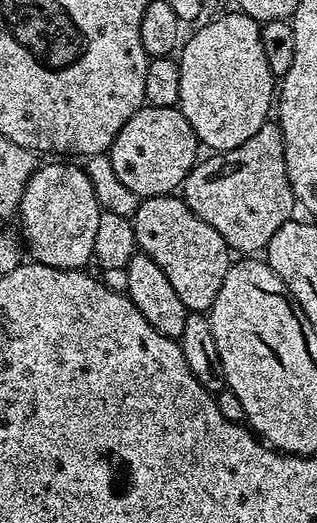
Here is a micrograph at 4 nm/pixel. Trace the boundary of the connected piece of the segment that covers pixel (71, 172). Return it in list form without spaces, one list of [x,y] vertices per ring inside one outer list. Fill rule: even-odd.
[[[53,159],[50,165],[38,164],[37,169],[31,175],[27,187],[21,196],[19,221],[21,217],[20,236],[32,260],[43,263],[47,267],[59,267],[60,269],[84,270],[88,261],[94,260],[95,235],[99,231],[99,219],[102,215],[101,204],[95,195],[95,187],[91,183],[89,174],[77,163],[64,165],[64,160]]]

